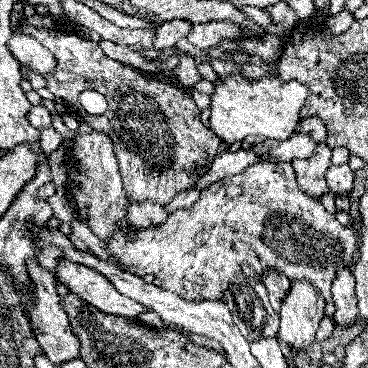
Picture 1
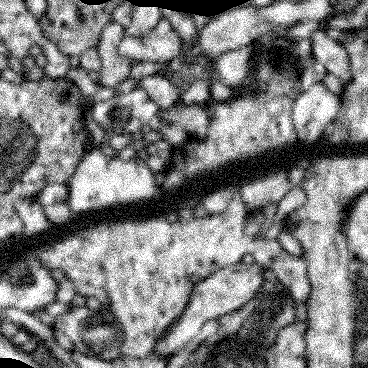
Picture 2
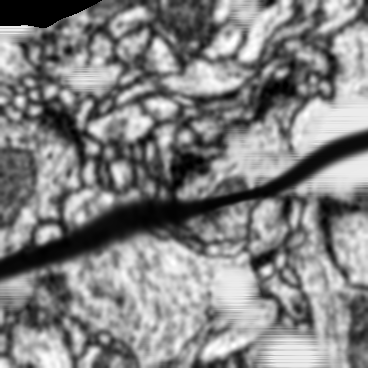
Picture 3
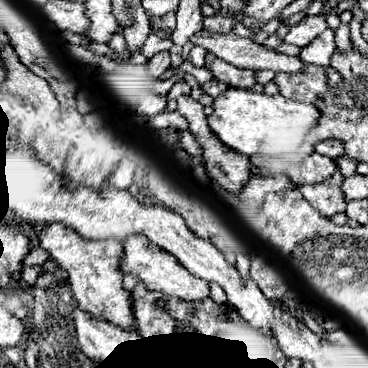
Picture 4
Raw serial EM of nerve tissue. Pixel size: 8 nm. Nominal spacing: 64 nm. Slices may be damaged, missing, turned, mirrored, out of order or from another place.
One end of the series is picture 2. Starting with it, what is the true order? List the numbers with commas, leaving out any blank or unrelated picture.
2, 3, 1, 4

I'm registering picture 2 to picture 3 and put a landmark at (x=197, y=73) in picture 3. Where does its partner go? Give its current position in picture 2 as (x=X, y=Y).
(x=201, y=38)

